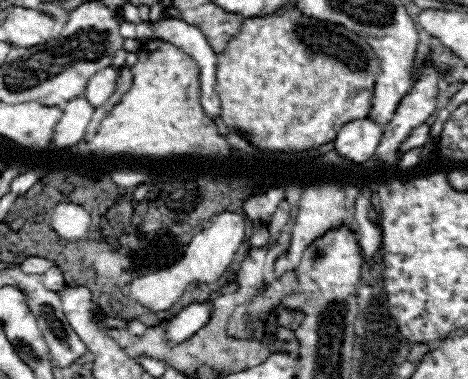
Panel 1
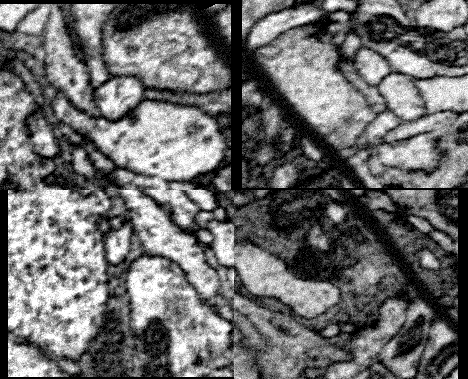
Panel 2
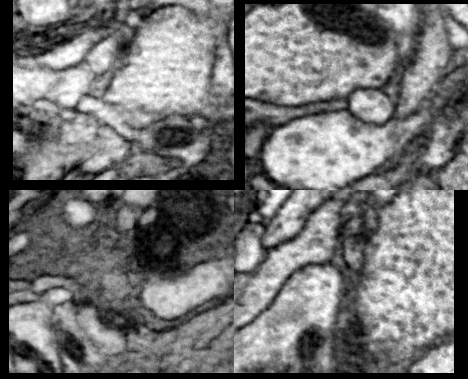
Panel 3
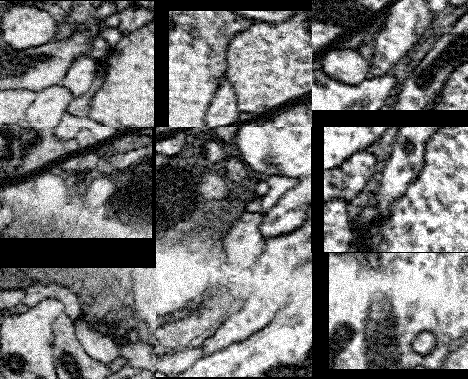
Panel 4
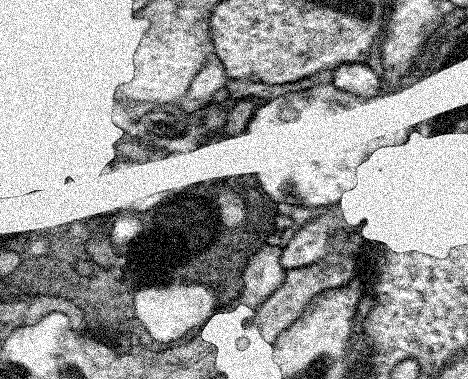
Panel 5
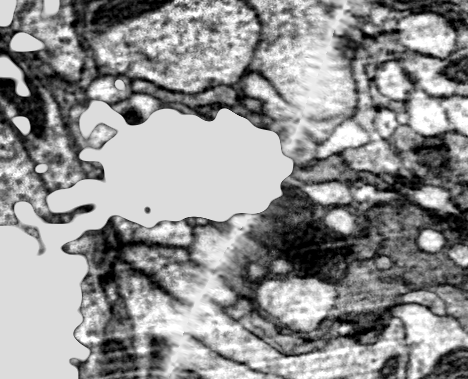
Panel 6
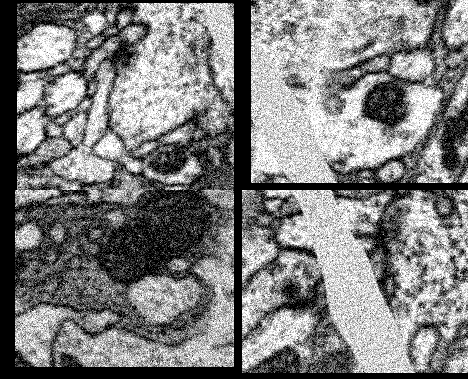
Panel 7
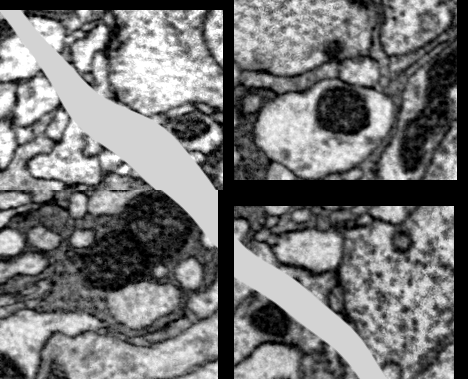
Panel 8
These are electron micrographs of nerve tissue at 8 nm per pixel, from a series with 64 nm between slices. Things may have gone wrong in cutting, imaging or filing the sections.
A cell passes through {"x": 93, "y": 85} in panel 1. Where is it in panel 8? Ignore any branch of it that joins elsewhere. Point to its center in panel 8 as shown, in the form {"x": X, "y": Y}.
{"x": 41, "y": 96}

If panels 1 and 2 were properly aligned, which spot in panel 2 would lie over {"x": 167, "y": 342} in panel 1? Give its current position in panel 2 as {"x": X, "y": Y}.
{"x": 300, "y": 345}

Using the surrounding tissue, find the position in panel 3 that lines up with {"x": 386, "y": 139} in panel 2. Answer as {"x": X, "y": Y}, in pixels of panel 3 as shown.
{"x": 90, "y": 122}

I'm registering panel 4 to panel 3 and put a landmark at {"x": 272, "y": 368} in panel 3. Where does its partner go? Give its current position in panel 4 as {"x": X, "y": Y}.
{"x": 292, "y": 370}

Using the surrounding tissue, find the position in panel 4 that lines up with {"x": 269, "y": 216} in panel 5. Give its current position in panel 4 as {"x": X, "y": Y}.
{"x": 250, "y": 184}

